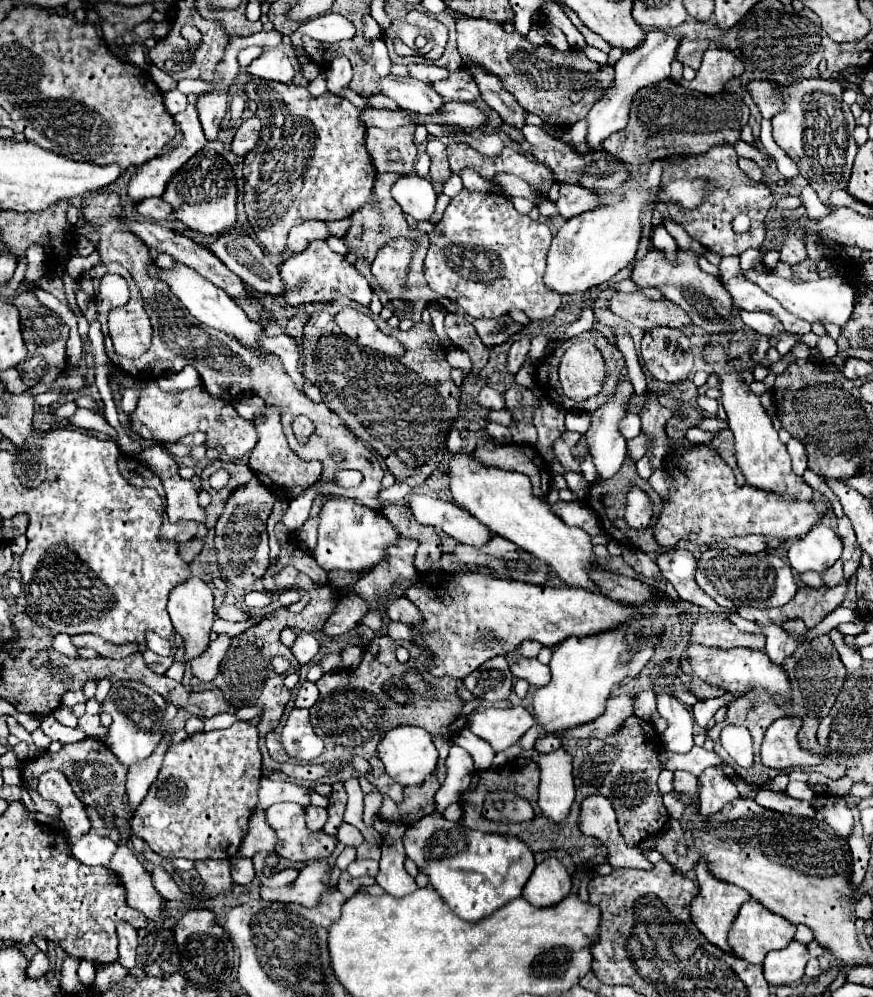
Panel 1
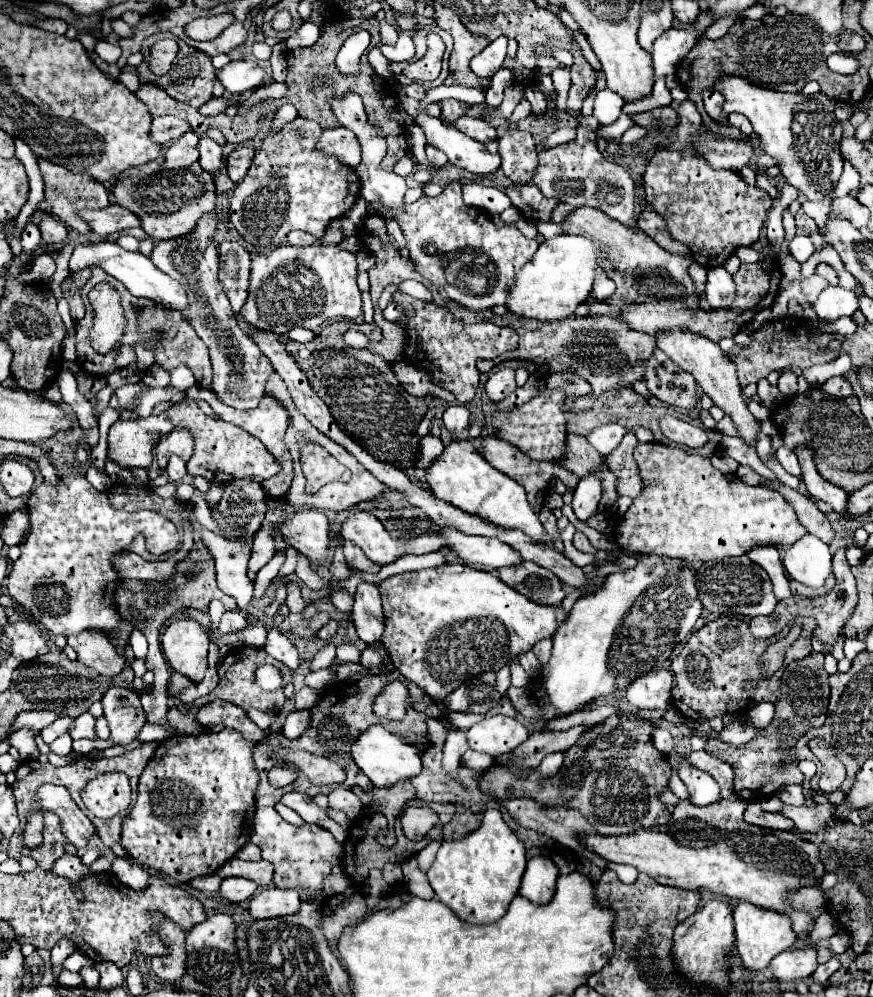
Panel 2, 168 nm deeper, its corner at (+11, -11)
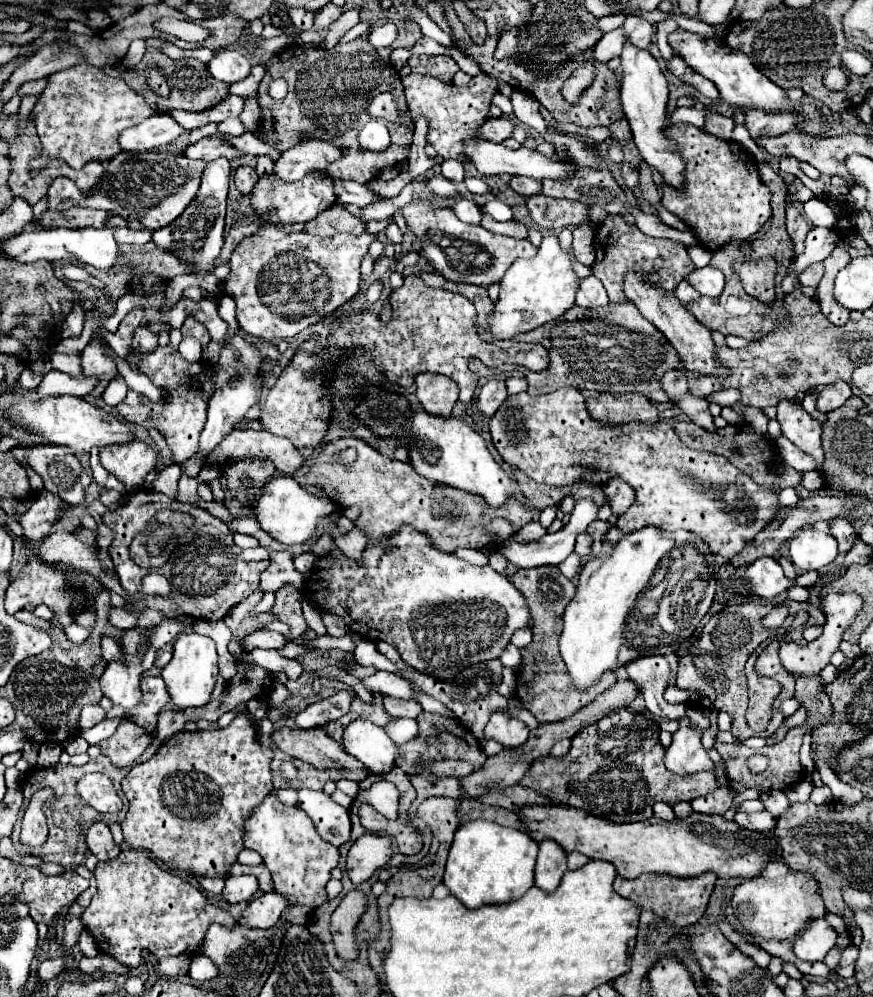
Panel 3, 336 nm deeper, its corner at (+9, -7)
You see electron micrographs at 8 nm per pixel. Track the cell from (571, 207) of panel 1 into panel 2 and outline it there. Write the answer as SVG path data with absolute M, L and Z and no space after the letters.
M586 206L576 208L564 222L564 228L570 234L580 234L596 240L604 248L606 264L610 266L606 274L616 284L616 292L604 300L606 304L614 304L618 308L622 308L622 304L640 304L648 300L656 302L680 300L684 304L698 304L698 296L694 294L694 282L688 276L688 266L694 262L692 256L672 254L660 248L640 228L624 228L624 224L612 220L610 216L606 216L596 208Z

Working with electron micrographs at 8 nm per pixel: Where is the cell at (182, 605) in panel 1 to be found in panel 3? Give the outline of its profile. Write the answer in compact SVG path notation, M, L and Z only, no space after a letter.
M182 632L174 640L174 656L168 662L168 666L162 668L162 678L166 682L166 688L172 696L172 702L178 708L188 706L204 706L210 700L210 692L218 678L218 664L216 664L216 646L208 636L196 634L196 632Z

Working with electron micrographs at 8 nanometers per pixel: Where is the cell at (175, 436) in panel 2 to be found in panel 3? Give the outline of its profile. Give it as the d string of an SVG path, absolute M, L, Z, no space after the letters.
M170 346L156 348L154 352L146 354L138 364L140 370L152 380L152 384L162 390L162 400L154 404L148 398L140 400L140 394L136 392L128 392L128 396L116 406L116 412L122 414L128 422L132 422L132 416L142 416L140 424L156 428L166 438L174 462L182 464L198 452L200 432L206 422L206 396L210 394L212 366L204 362L190 364L182 360L180 354L174 352Z

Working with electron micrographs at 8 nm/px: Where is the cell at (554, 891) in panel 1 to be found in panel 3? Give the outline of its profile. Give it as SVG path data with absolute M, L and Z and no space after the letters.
M542 840L534 870L534 886L544 892L554 892L566 872L566 852L554 840Z

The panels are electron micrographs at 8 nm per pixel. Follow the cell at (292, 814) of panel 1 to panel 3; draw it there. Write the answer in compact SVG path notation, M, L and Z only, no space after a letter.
M266 796L266 800L254 808L250 820L246 820L244 830L244 846L262 856L264 864L272 872L276 892L290 896L294 904L310 908L318 908L328 900L326 882L330 880L330 870L338 866L340 852L336 846L318 836L318 830L306 812L298 806L286 808L276 796Z

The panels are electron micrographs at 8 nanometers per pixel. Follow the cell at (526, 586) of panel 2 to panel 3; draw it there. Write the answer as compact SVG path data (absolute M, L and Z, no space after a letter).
M536 566L536 568L528 568L528 570L518 570L510 580L518 588L518 592L522 592L522 596L526 598L530 612L534 616L534 624L532 624L534 638L526 646L528 652L522 650L522 666L518 672L516 698L522 700L522 704L536 716L536 720L540 724L548 724L554 720L566 720L574 712L578 712L582 706L592 702L598 694L612 688L616 684L616 674L606 672L606 676L602 676L602 680L586 692L574 692L574 688L570 688L570 678L566 676L566 666L558 652L558 638L562 632L562 624L556 622L554 618L556 618L556 614L564 612L568 602L574 598L576 588L558 570L558 566Z

